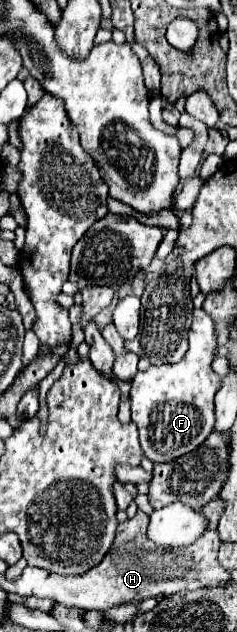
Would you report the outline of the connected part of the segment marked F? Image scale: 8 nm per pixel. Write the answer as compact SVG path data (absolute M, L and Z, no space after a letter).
M195 309L193 311L193 323L189 331L189 351L187 355L173 365L161 365L161 367L149 367L147 371L139 371L135 379L131 381L131 413L133 413L133 423L139 429L139 441L143 455L153 461L153 463L165 463L171 459L177 459L185 453L191 453L199 443L211 435L213 425L215 425L215 411L213 411L213 397L221 387L221 377L211 369L211 363L215 359L215 349L217 349L217 333L213 319L203 311Z

